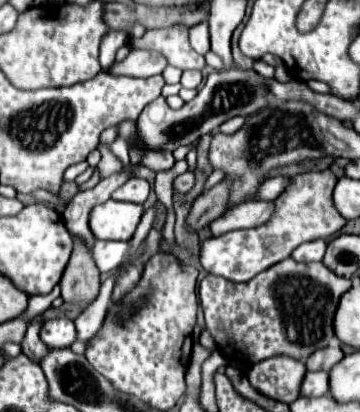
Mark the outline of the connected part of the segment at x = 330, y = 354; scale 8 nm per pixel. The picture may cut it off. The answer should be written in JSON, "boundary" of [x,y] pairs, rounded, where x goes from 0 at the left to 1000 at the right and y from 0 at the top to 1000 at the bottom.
{"boundary":[[[944,842],[883,847],[883,852],[872,852],[872,857],[850,871],[850,896],[856,896],[856,900],[917,900],[950,867],[956,867],[956,857],[950,857]]]}

